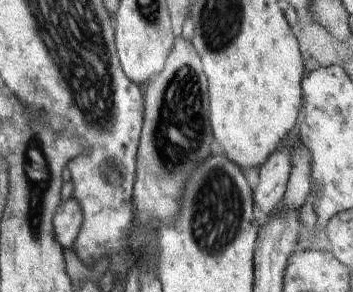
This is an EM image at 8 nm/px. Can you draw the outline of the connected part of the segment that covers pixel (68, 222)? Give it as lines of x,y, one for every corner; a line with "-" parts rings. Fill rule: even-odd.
74,198
63,201
53,219
56,241
62,249
73,250
75,239
83,224
82,208

